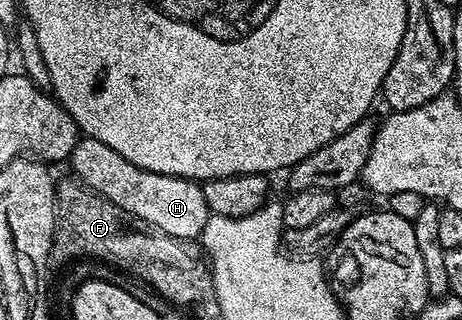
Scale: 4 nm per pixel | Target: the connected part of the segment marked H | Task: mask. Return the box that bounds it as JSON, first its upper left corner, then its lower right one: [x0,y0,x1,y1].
[67,136,211,243]

